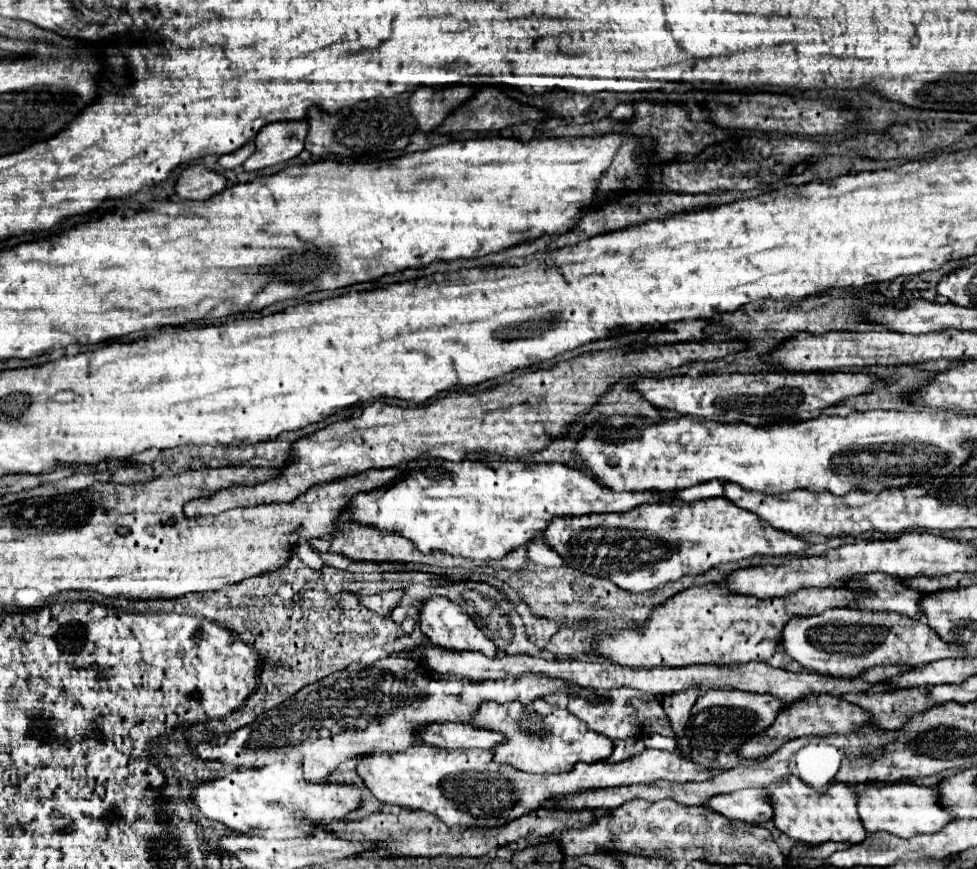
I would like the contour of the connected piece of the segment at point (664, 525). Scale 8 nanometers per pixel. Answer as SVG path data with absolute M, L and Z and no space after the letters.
M724 497L694 503L648 503L626 513L556 517L542 533L542 539L562 557L564 565L606 577L632 593L658 589L668 581L704 573L724 561L740 561L752 555L798 555L808 549L804 539L774 529L756 513Z

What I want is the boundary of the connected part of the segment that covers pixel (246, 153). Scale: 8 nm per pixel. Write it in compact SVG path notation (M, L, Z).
M248 141L248 145L236 149L236 153L220 155L220 157L218 157L218 165L220 165L222 169L238 169L252 153L254 153L254 141Z

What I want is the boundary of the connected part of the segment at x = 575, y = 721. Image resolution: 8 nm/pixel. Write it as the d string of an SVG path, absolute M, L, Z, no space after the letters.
M490 701L488 705L480 705L480 721L476 721L474 727L502 733L504 741L492 749L494 759L498 761L498 765L512 765L526 773L558 773L558 771L568 771L578 761L596 763L596 761L608 759L614 747L608 737L590 731L586 723L580 721L576 715L570 715L566 709L560 709L558 705L548 701L532 701L532 705L520 705L520 701L514 701L508 705L496 705Z

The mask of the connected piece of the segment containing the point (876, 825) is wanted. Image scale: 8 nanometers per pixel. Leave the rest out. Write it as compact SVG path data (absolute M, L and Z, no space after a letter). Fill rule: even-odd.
M872 783L864 793L858 795L858 813L864 829L868 833L876 831L888 831L896 837L914 837L918 833L936 833L946 823L952 821L952 817L940 809L938 805L938 793L932 787L920 787L914 783Z

